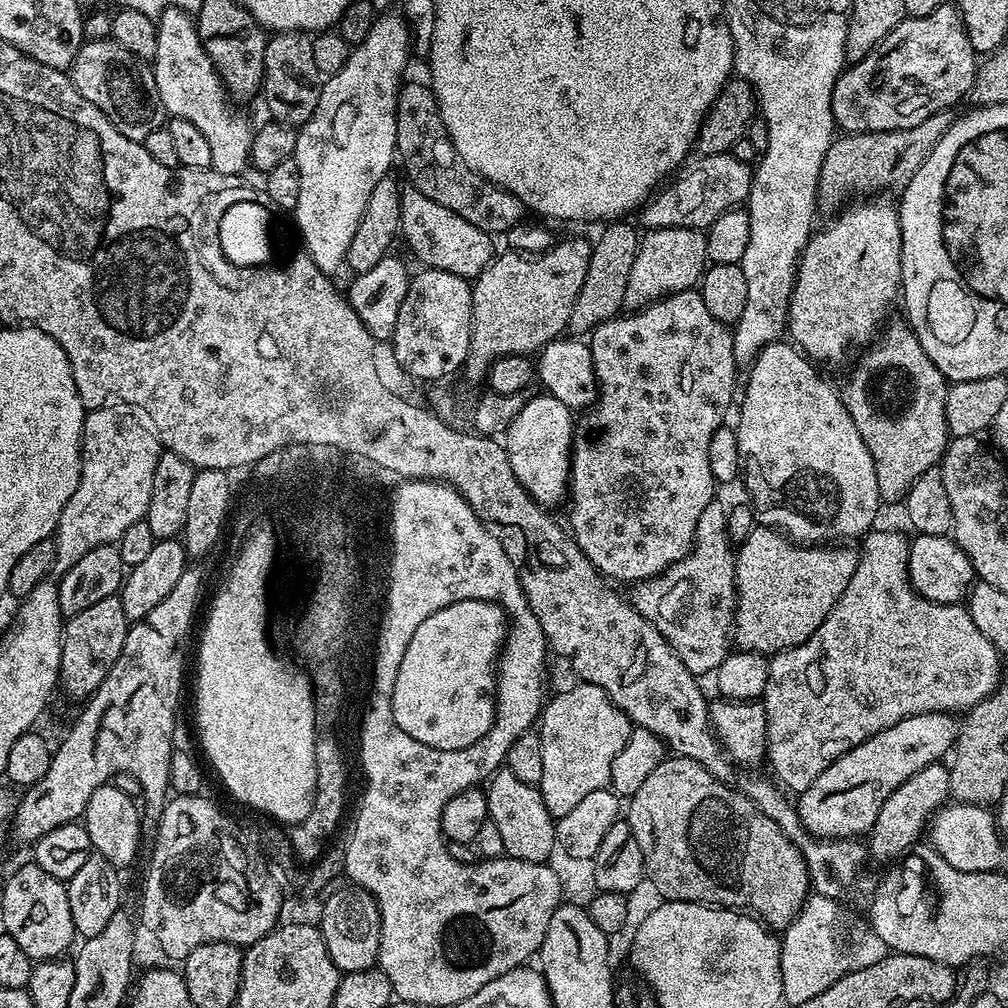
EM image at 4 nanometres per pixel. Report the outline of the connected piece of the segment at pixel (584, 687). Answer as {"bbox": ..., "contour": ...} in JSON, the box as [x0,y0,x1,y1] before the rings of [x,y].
{"bbox":[538,682,633,818],"contour":[[[576,682],[569,692],[560,692],[545,703],[538,721],[542,742],[542,802],[553,818],[570,814],[586,794],[610,785],[610,766],[626,746],[633,723],[612,699],[593,684]]]}

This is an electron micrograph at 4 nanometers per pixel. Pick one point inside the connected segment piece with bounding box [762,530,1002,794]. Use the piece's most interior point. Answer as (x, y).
(884, 653)

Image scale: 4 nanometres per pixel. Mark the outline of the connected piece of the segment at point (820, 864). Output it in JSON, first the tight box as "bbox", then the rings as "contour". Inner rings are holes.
{"bbox":[738,776,865,901],"contour":[[[748,776],[741,784],[738,784],[738,788],[750,798],[750,802],[754,802],[754,806],[758,806],[758,810],[762,810],[762,814],[766,814],[766,818],[774,818],[774,822],[778,822],[782,834],[786,834],[786,838],[790,838],[790,842],[794,842],[798,846],[808,867],[808,879],[815,895],[839,901],[840,896],[846,895],[855,886],[856,879],[859,878],[860,871],[864,868],[865,845],[856,838],[822,840],[818,836],[811,836],[802,826],[797,805],[793,801],[791,804],[787,800],[789,797],[771,779],[769,780],[764,776]]]}

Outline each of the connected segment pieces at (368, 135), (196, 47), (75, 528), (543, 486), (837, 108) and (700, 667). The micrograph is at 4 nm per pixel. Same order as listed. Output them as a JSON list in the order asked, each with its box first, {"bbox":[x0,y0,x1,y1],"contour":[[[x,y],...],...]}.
[{"bbox":[294,15,410,274],"contour":[[[377,15],[374,26],[370,26],[370,34],[366,34],[362,43],[349,51],[346,66],[323,81],[314,114],[310,114],[305,124],[299,125],[296,134],[294,159],[302,178],[302,187],[298,189],[298,206],[294,209],[296,224],[300,227],[298,236],[308,257],[327,274],[334,273],[339,264],[347,261],[350,238],[354,238],[354,230],[358,230],[366,202],[370,202],[370,193],[383,176],[393,171],[392,164],[394,168],[397,159],[396,103],[400,85],[405,79],[404,67],[408,64],[410,29],[403,15],[392,15]]]},{"bbox":[152,7,254,176],"contour":[[[170,7],[160,13],[156,21],[158,45],[152,69],[165,111],[171,117],[185,118],[205,135],[213,171],[224,176],[241,175],[250,162],[254,130],[230,104],[227,89],[205,52],[193,17],[180,8]]]},{"bbox":[54,402,162,574],"contour":[[[109,402],[103,408],[91,409],[84,418],[84,434],[80,437],[80,481],[78,490],[70,494],[70,502],[62,510],[56,523],[54,539],[56,542],[57,573],[63,574],[82,558],[91,548],[103,544],[116,544],[120,535],[134,522],[145,519],[150,506],[150,494],[154,486],[154,466],[158,466],[158,458],[162,451],[160,437],[156,435],[156,427],[137,404],[121,404]]]},{"bbox":[502,394,574,510],"contour":[[[541,394],[518,413],[518,418],[510,422],[507,432],[503,433],[502,443],[504,449],[508,451],[510,458],[510,470],[514,470],[514,478],[522,482],[522,486],[532,497],[549,510],[555,509],[555,504],[563,505],[569,495],[568,472],[572,469],[572,433],[574,431],[573,409],[562,406],[558,398],[547,394]]]},{"bbox":[832,2,978,134],"contour":[[[945,2],[934,10],[934,14],[926,14],[926,18],[909,16],[894,26],[894,30],[890,30],[890,34],[886,34],[886,38],[882,38],[882,42],[878,42],[878,46],[866,54],[866,58],[857,64],[848,64],[841,72],[832,95],[835,127],[841,133],[851,134],[906,130],[910,126],[918,126],[918,122],[926,122],[926,118],[936,112],[951,109],[951,104],[963,101],[976,80],[977,67],[978,54],[970,46],[968,28],[955,3]]]},{"bbox":[630,502,736,678],"contour":[[[713,502],[702,510],[690,552],[659,576],[639,581],[633,588],[636,589],[630,595],[630,603],[636,607],[638,614],[642,614],[642,618],[650,621],[668,639],[668,645],[676,651],[682,666],[686,666],[686,670],[698,678],[704,678],[707,672],[708,675],[715,673],[730,653],[730,637],[736,614],[736,552],[734,540],[732,544],[728,537],[728,512],[720,502]]]}]

